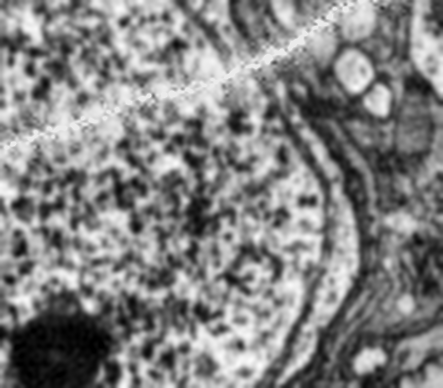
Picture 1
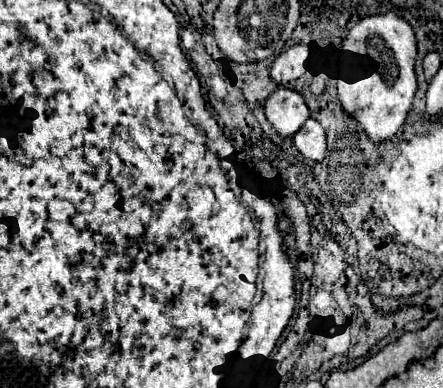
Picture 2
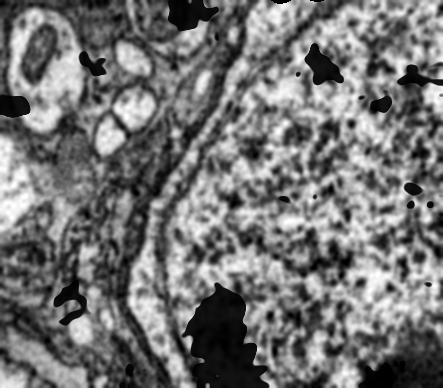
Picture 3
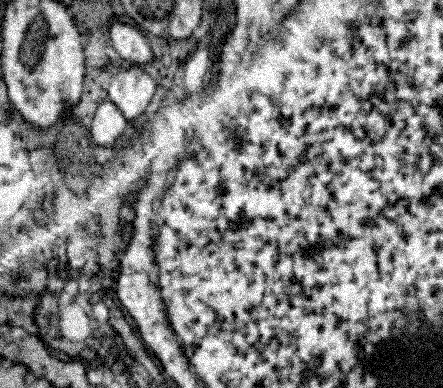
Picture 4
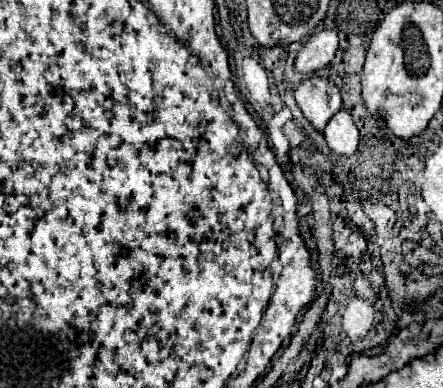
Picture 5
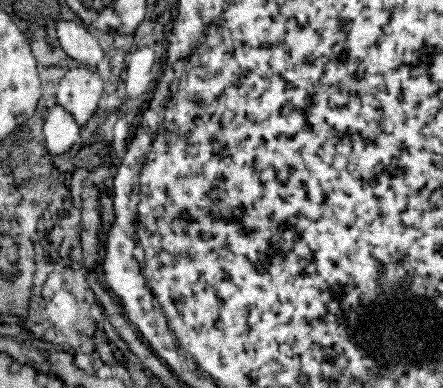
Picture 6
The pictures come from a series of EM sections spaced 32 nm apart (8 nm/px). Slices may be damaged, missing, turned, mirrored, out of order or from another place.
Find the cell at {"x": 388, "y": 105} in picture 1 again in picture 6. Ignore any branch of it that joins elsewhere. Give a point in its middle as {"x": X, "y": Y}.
{"x": 60, "y": 129}

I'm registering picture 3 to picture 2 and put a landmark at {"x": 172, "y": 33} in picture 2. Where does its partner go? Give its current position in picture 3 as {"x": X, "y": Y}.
{"x": 249, "y": 28}

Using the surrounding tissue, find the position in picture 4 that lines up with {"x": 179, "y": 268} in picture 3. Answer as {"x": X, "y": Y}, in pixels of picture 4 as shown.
{"x": 169, "y": 259}

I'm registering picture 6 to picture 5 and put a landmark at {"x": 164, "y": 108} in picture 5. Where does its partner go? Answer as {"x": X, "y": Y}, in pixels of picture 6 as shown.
{"x": 234, "y": 84}

